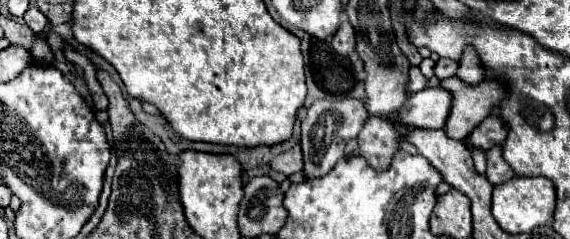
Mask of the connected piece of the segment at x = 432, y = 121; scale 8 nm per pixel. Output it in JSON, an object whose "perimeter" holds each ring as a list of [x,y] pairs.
{"perimeter":[[[424,88],[412,94],[398,110],[398,120],[412,128],[444,128],[446,118],[450,116],[452,94],[446,88]]]}

